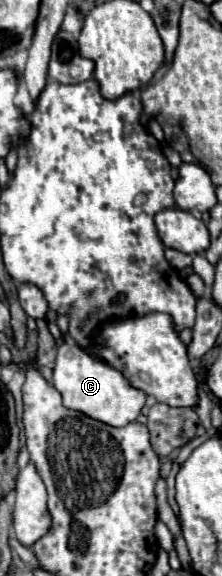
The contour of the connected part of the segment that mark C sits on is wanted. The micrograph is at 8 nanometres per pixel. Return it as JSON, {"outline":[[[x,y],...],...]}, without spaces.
{"outline":[[[66,341],[58,347],[56,365],[54,365],[54,387],[62,395],[62,403],[68,409],[80,411],[96,421],[102,421],[110,427],[124,427],[138,419],[142,407],[146,405],[146,393],[140,389],[132,389],[128,381],[124,381],[122,373],[104,365],[104,361],[88,355],[74,341]]]}

